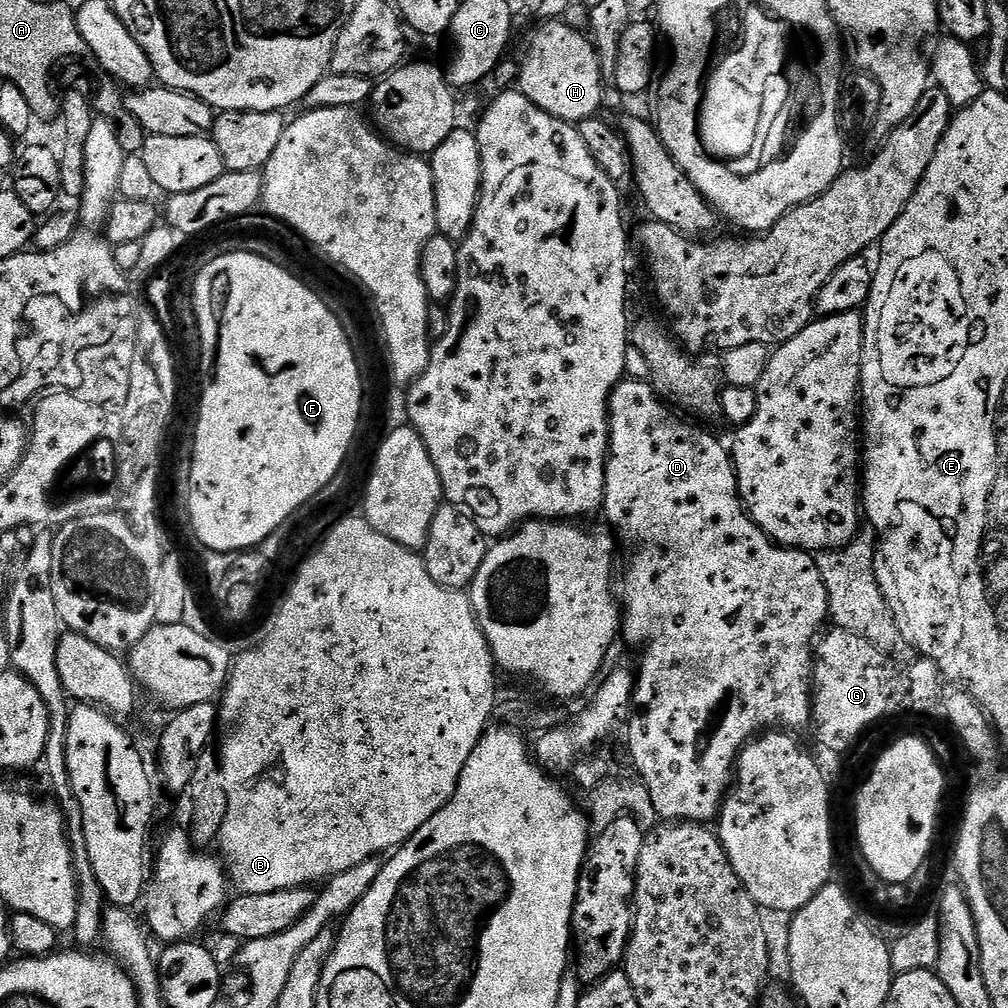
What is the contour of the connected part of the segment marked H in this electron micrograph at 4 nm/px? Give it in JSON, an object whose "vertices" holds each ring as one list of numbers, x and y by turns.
{"vertices":[[545,19,532,36,524,61,519,61,518,91,534,106,546,110,559,120,579,122,597,115,604,100,604,84,600,81,602,69,596,46,587,35,563,24,563,19]]}

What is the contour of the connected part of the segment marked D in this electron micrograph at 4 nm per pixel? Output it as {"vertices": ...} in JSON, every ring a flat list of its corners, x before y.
{"vertices":[[625,378,616,385,608,399,608,461,606,462,606,478,604,479,604,507,602,516,609,520,611,531,621,541,629,540,632,543,632,553,628,556,628,569,624,572,624,589,618,592,618,599,622,605,622,640,634,647,640,648,644,644,644,653,640,656,640,672,635,673,636,689,632,691,632,707,626,721,626,733,628,732,628,752,632,755,632,764,636,767,635,775,643,781,646,790,649,791,650,800,653,803,659,819,664,822,712,822,720,815,720,806,725,796,728,795,734,784,734,765,749,740,761,735,765,730,796,730,792,728,808,728,812,723,812,666,814,663,814,641,821,635,828,614,828,591,826,582,820,573,817,557,811,552,799,548,785,548,783,544,769,538,763,530,757,526,748,515,743,500,740,499,740,487,736,484,736,465,730,455,726,444,723,444,716,436,711,436,704,428,696,424,687,424,680,416,675,416,673,409,664,400,656,395,647,379,638,380]]}

